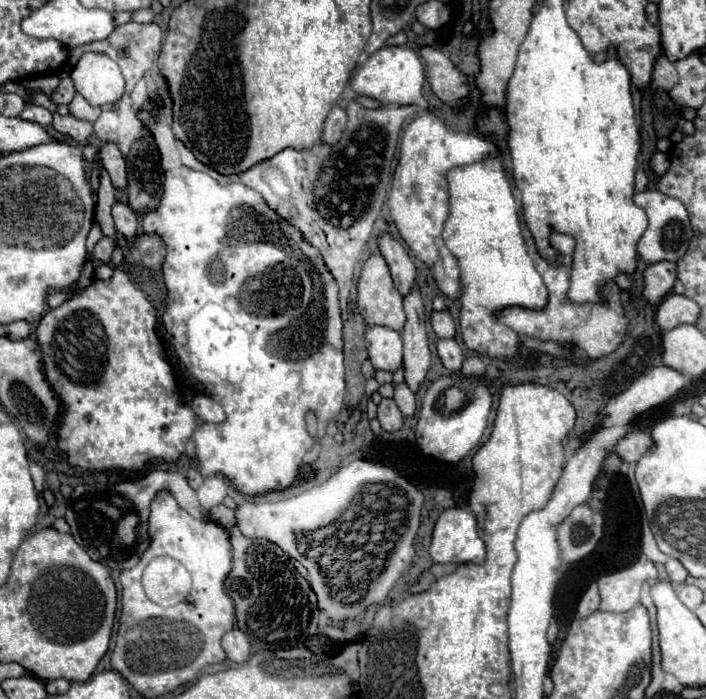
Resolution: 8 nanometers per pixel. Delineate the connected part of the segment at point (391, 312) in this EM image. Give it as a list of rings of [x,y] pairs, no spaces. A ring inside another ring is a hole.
[[[381,254],[369,256],[357,282],[357,308],[367,326],[387,326],[397,332],[405,326],[403,298],[399,296],[389,266]]]

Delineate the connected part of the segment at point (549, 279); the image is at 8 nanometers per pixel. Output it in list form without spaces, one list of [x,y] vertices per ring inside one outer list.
[[[521,222],[523,226],[523,238],[529,246],[529,254],[535,262],[537,272],[541,274],[547,290],[549,290],[549,302],[545,306],[545,310],[527,310],[527,308],[505,308],[499,314],[499,320],[509,326],[511,330],[515,330],[521,336],[531,336],[531,338],[539,338],[539,340],[555,340],[555,342],[571,342],[575,348],[583,350],[589,358],[601,358],[601,356],[609,356],[611,352],[615,352],[619,348],[619,344],[625,340],[627,336],[627,326],[629,320],[625,316],[625,308],[621,304],[621,292],[617,288],[615,282],[609,282],[603,288],[603,294],[607,298],[605,304],[571,304],[567,300],[567,288],[569,288],[569,258],[573,254],[575,248],[575,240],[567,234],[551,234],[551,244],[555,250],[559,250],[561,254],[561,266],[553,268],[549,266],[535,248],[535,242],[531,238],[531,232],[527,230],[527,226]]]

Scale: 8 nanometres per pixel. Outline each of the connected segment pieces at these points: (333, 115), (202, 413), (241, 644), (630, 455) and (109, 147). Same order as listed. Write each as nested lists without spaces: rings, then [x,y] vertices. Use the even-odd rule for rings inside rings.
[[[333,106],[333,110],[329,112],[327,120],[325,120],[325,130],[323,130],[323,136],[321,136],[321,142],[323,144],[329,144],[329,146],[335,146],[345,130],[345,124],[347,124],[347,114],[343,108],[339,106]]]
[[[195,396],[195,400],[191,402],[193,406],[193,412],[203,420],[203,422],[209,422],[209,424],[221,424],[225,422],[225,412],[223,408],[209,396]]]
[[[239,628],[229,630],[223,636],[221,644],[223,644],[223,650],[225,650],[225,654],[227,654],[227,658],[231,662],[243,664],[249,658],[249,640],[247,640],[247,636]]]
[[[633,430],[627,438],[623,438],[615,452],[621,456],[623,462],[627,464],[635,464],[643,454],[647,454],[653,446],[653,440],[651,440],[651,434],[645,432],[645,430]]]
[[[105,144],[99,150],[99,158],[103,168],[109,172],[113,186],[115,188],[125,188],[127,186],[127,172],[125,172],[125,158],[121,156],[119,148],[115,144]]]

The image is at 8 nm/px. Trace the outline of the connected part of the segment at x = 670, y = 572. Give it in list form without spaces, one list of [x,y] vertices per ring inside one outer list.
[[[671,558],[667,564],[665,564],[665,574],[667,574],[667,580],[673,582],[673,584],[681,584],[685,582],[687,578],[687,570],[679,564],[679,560]]]

